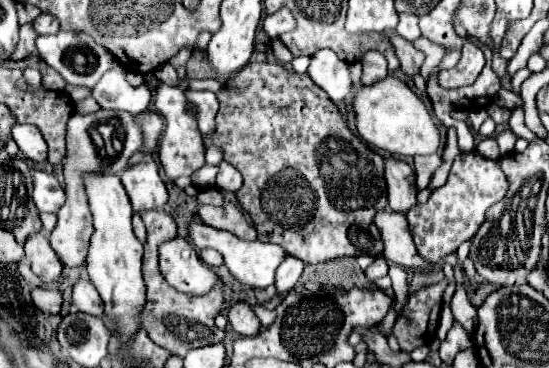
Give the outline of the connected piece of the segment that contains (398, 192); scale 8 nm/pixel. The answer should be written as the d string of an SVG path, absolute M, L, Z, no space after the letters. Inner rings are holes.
M385 158L385 182L391 210L405 214L415 206L415 172L407 162L397 158Z

